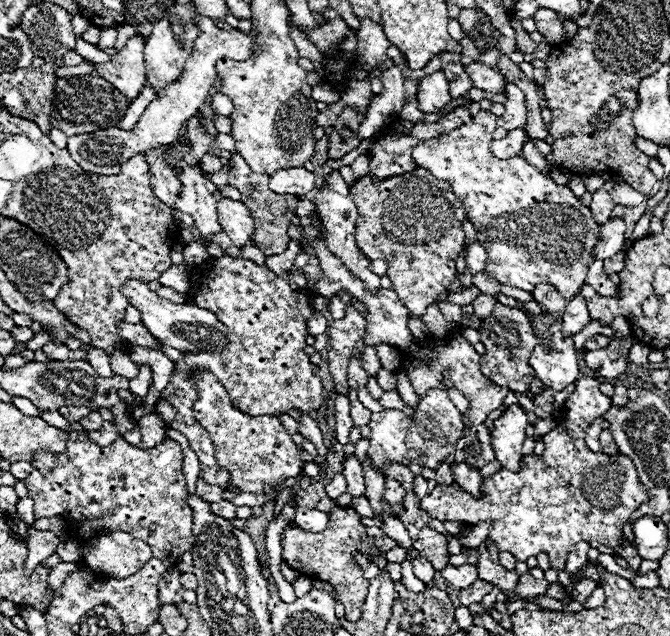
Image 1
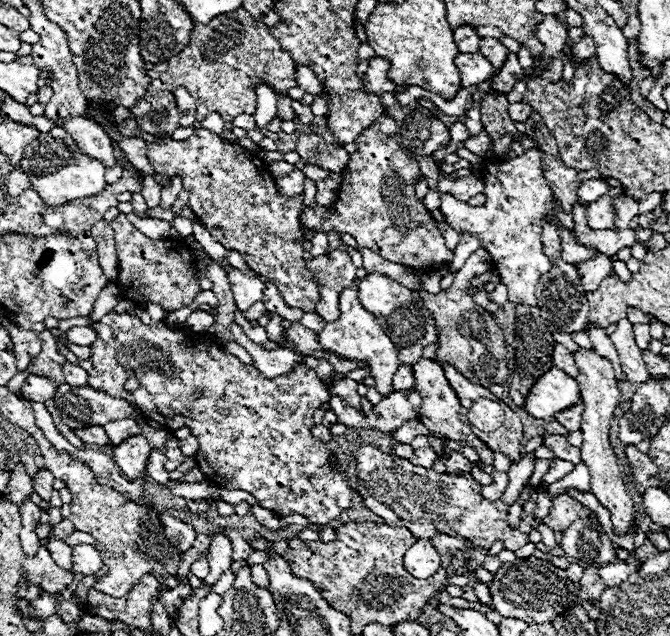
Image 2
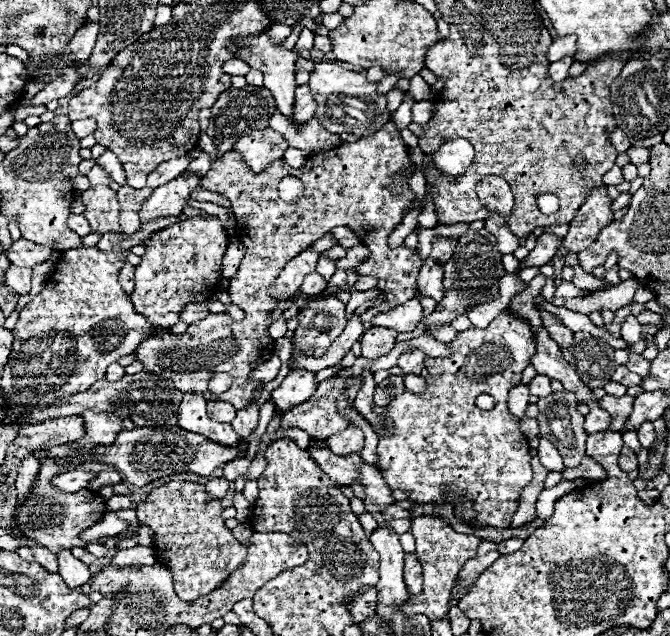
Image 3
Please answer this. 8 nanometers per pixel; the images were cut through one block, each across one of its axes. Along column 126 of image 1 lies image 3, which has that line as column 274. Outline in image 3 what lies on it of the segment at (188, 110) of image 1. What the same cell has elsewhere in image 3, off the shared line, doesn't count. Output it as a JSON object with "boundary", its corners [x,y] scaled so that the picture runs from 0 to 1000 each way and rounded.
{"boundary":[[[406,201],[376,204],[370,214],[361,214],[349,226],[349,236],[355,236],[364,245],[376,270],[391,270],[394,264],[400,264],[400,258],[418,252],[427,233],[427,220]]]}

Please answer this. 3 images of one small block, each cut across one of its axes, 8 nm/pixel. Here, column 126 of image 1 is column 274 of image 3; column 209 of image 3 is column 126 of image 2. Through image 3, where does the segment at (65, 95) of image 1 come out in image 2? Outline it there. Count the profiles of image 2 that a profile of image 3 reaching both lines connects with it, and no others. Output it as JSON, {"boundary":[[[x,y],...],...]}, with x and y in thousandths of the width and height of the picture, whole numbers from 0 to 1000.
{"boundary":[[[227,126],[218,142],[218,154],[194,173],[203,189],[194,189],[191,195],[176,195],[176,201],[188,214],[200,214],[203,204],[215,204],[230,214],[257,211],[269,198],[269,176],[260,148],[242,126]]]}

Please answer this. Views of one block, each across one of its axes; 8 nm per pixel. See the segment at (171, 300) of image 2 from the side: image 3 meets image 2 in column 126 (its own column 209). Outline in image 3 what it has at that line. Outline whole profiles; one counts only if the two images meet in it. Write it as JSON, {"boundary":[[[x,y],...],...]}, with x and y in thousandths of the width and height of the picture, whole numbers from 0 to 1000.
{"boundary":[[[278,343],[263,355],[230,365],[215,387],[218,399],[203,421],[203,456],[194,469],[203,491],[221,506],[242,516],[257,516],[281,478],[307,475],[325,459],[319,450],[325,450],[331,437],[331,403],[340,390],[340,374],[325,343]]]}

